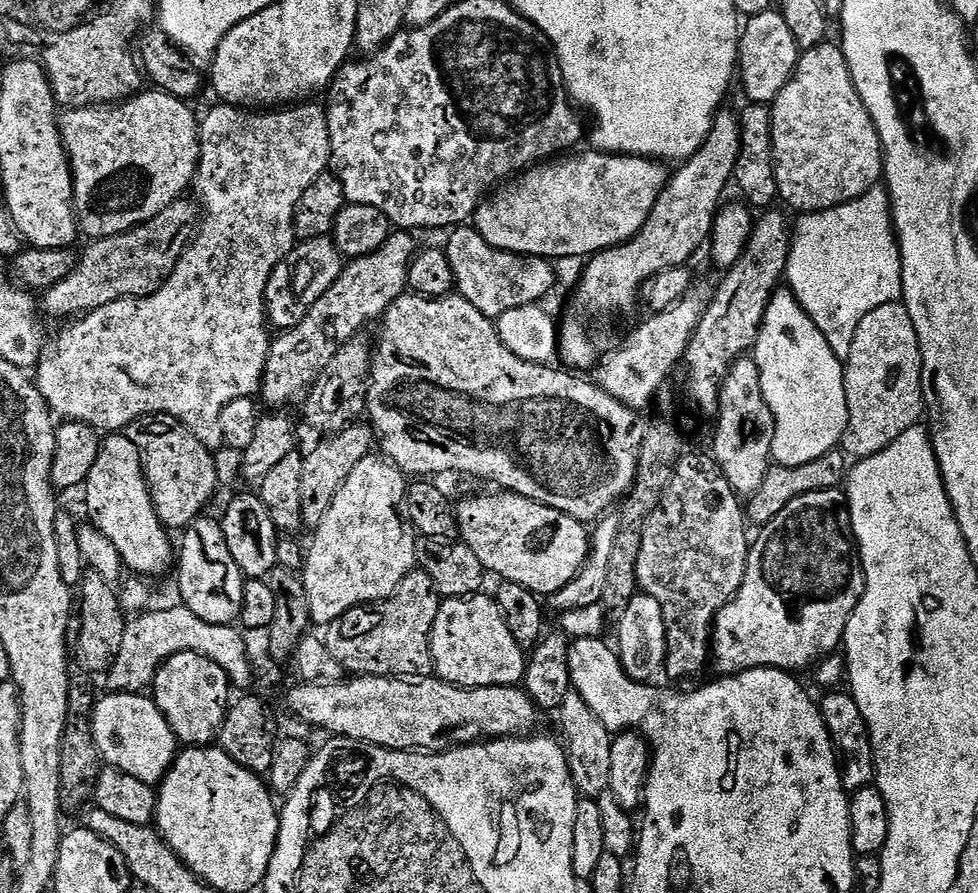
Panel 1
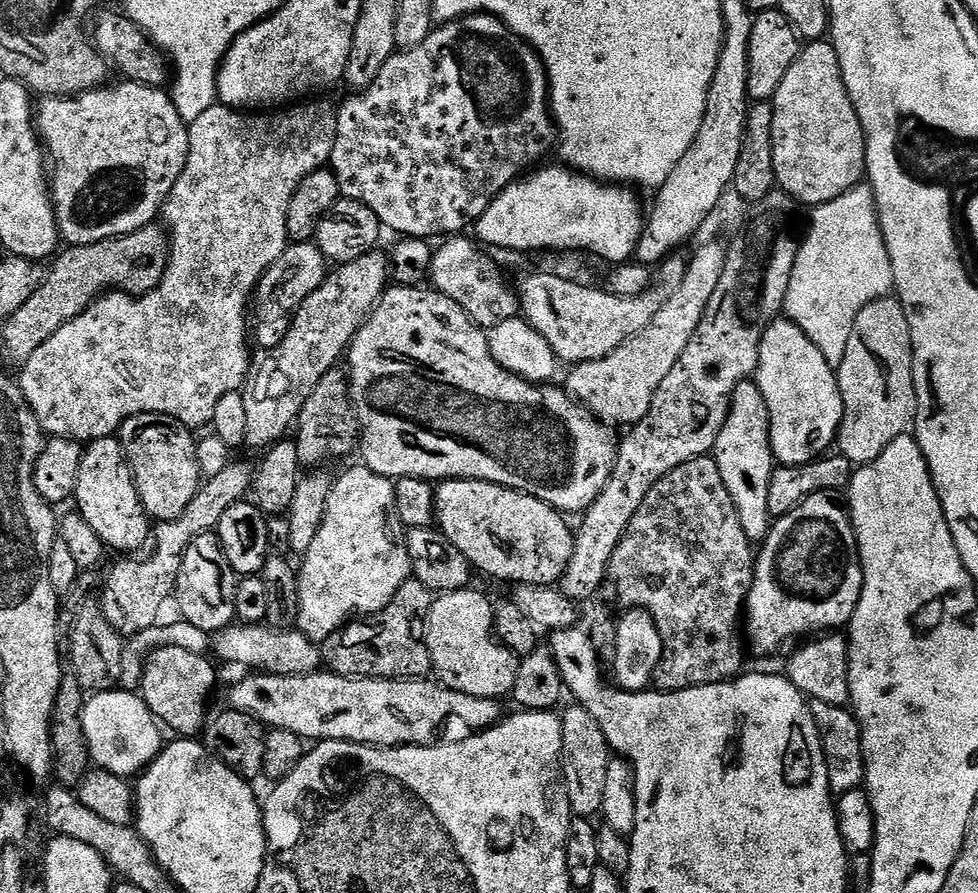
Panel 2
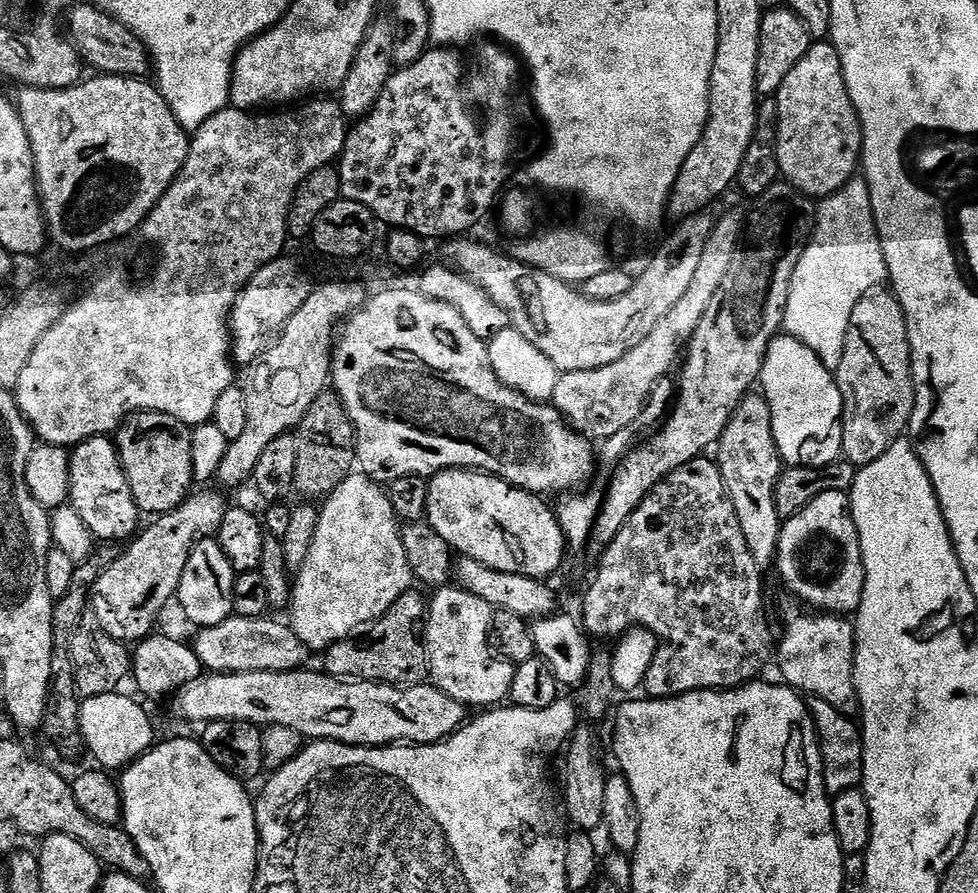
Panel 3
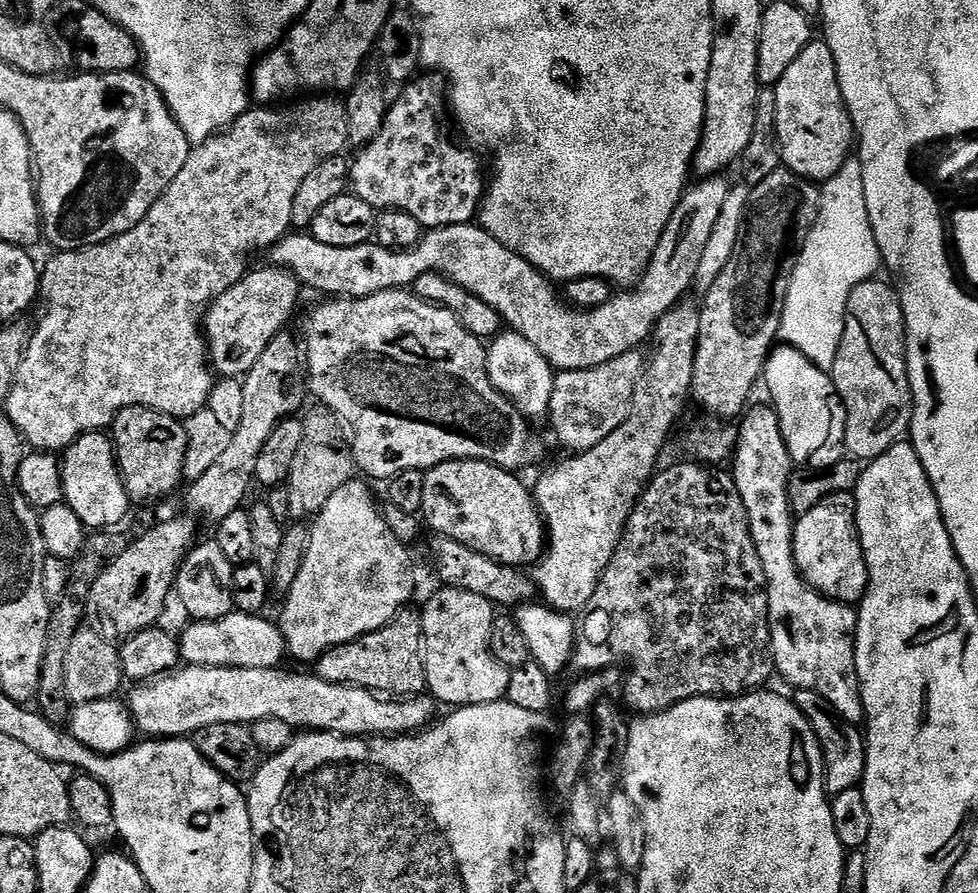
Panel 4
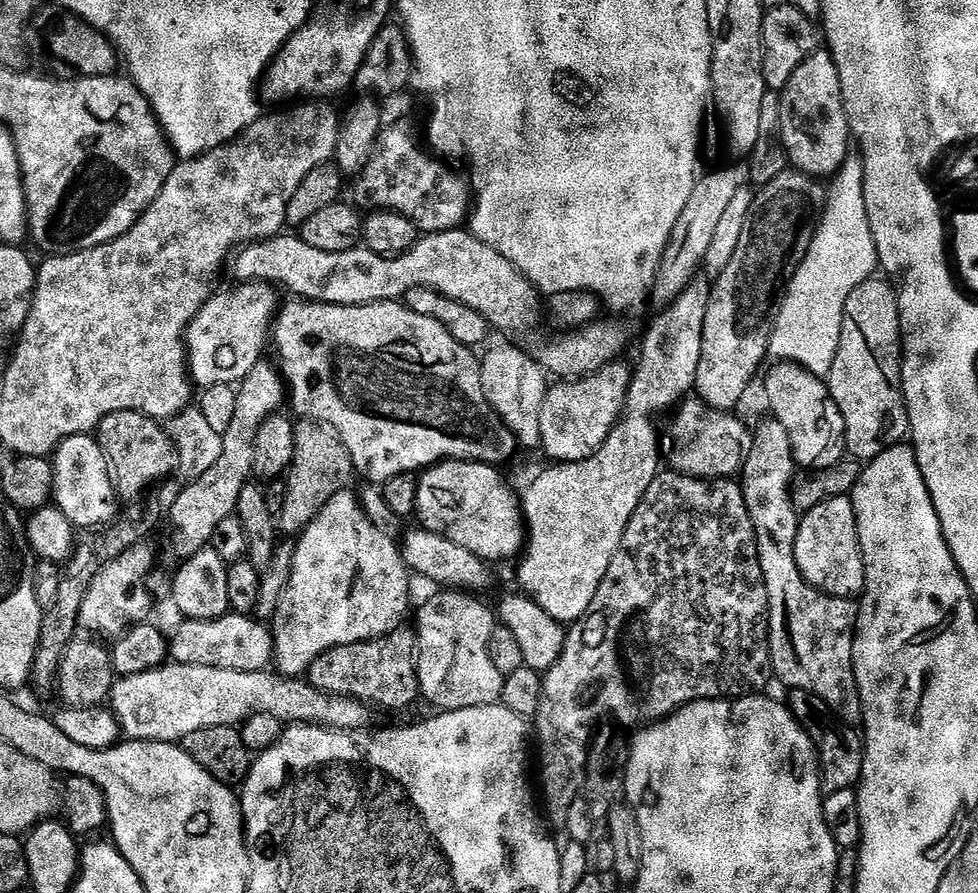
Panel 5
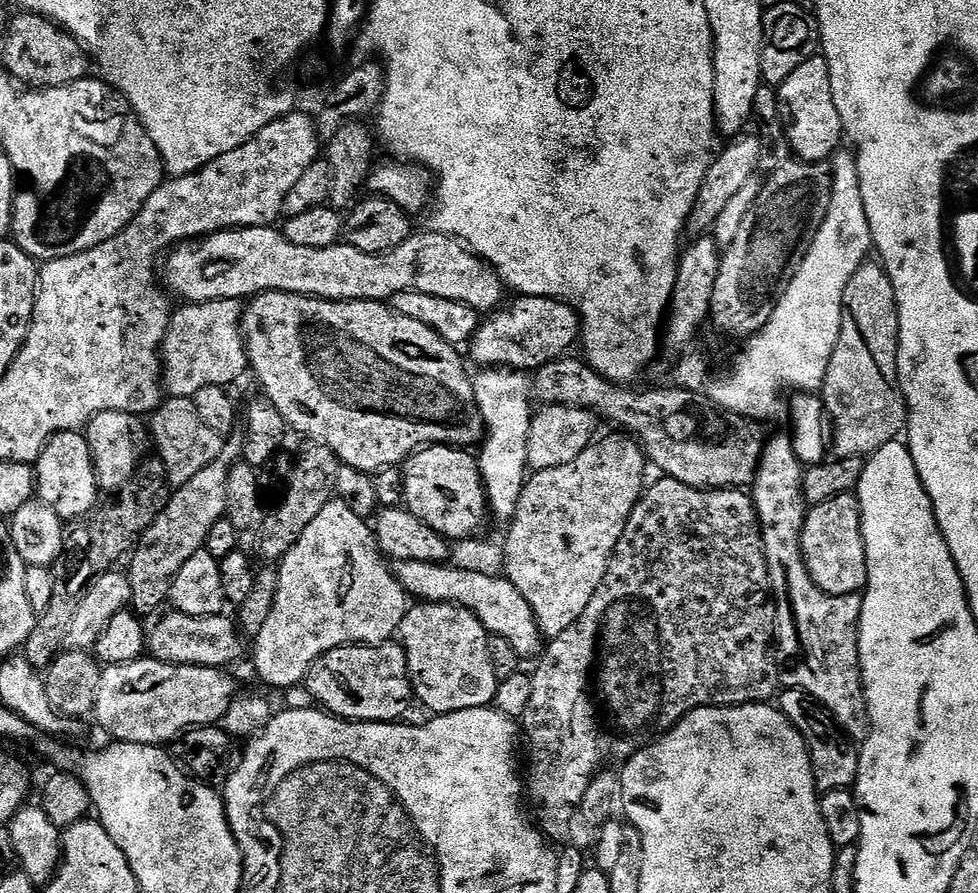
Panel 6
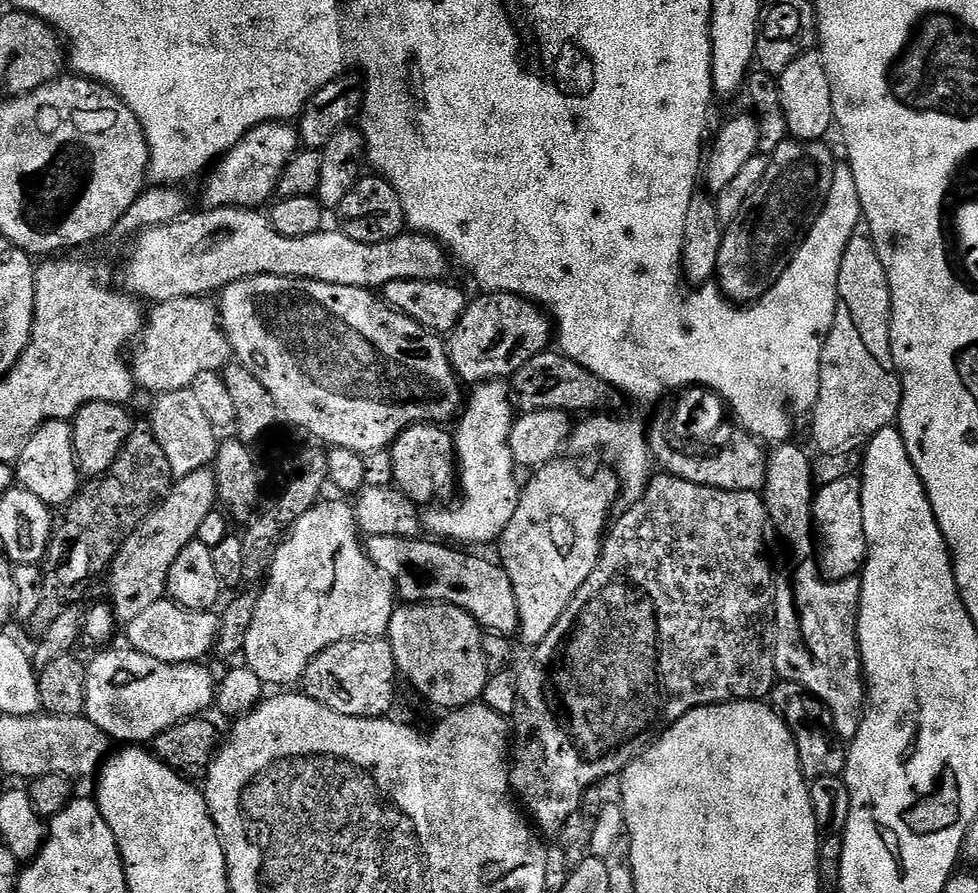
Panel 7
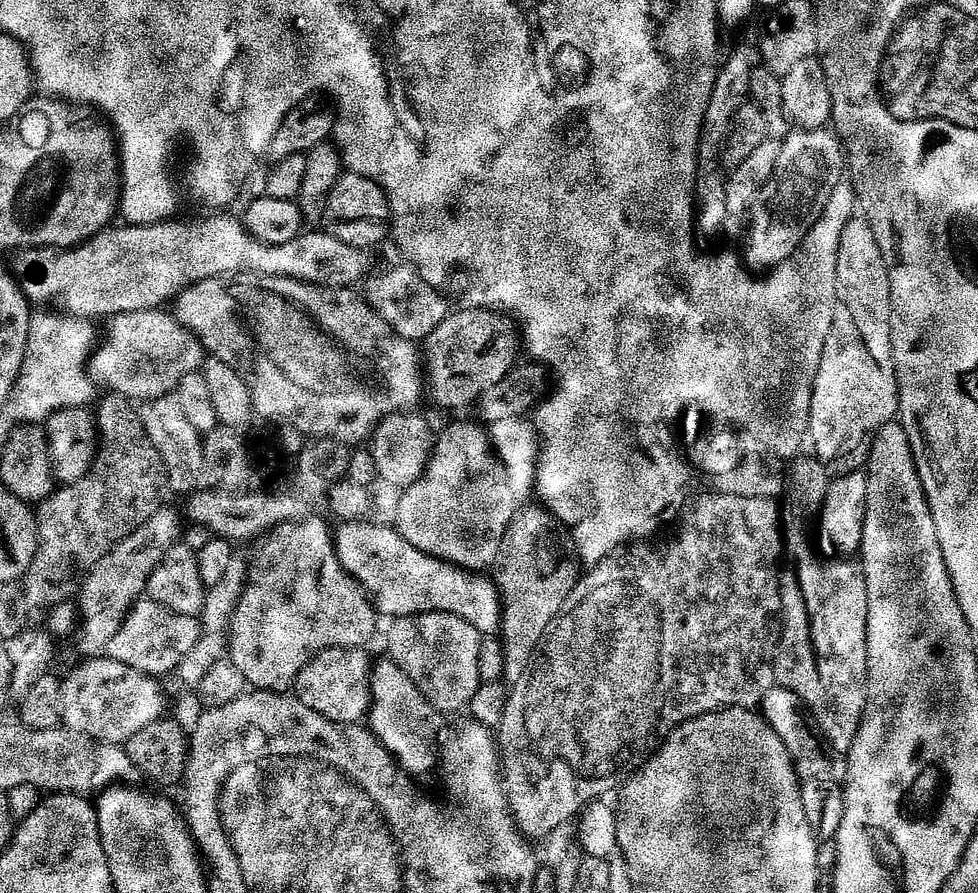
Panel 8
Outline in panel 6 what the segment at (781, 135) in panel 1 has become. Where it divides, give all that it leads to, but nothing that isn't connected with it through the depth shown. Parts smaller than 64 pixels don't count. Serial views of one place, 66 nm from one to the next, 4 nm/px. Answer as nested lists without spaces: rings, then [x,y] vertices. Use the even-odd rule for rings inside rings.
[[[817,54],[802,62],[802,66],[798,66],[798,70],[778,86],[778,116],[787,147],[791,151],[793,148],[799,159],[824,162],[836,155],[841,147],[844,127],[842,118],[838,118],[838,106],[834,106],[832,79],[823,55]]]

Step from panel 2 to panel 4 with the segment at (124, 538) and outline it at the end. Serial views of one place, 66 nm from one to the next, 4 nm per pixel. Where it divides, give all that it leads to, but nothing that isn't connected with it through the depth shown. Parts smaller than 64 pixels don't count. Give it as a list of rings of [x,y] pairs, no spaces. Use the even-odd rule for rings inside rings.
[[[103,431],[88,432],[63,449],[60,466],[61,484],[64,487],[63,503],[72,507],[74,514],[88,530],[112,530],[128,516],[130,501],[124,488],[124,479],[116,467],[111,439]]]

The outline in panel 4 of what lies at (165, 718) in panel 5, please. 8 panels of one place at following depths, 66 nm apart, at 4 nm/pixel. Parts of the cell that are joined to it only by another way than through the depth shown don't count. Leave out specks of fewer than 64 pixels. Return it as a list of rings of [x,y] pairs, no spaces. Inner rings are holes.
[[[180,666],[170,672],[165,672],[162,676],[153,676],[151,680],[146,680],[135,685],[136,688],[126,699],[126,707],[131,713],[132,723],[137,729],[140,728],[148,738],[188,738],[198,730],[206,726],[215,724],[242,724],[251,726],[258,720],[278,719],[286,722],[293,730],[307,730],[310,732],[333,732],[335,736],[363,736],[365,738],[375,738],[378,736],[406,736],[413,732],[419,732],[433,723],[437,701],[431,695],[417,694],[411,698],[381,698],[377,693],[369,692],[367,688],[353,688],[350,684],[331,684],[322,679],[321,676],[304,672],[287,672],[287,667],[263,668],[262,670],[242,670],[241,668],[193,668],[191,666]]]

